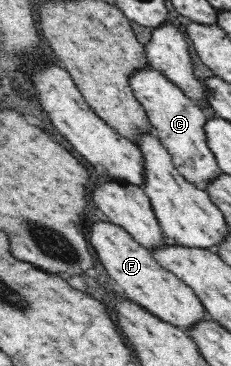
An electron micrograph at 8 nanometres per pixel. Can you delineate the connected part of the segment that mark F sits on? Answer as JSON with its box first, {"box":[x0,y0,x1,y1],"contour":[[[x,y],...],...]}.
{"box":[87,220,210,330],"contour":[[[96,220],[90,222],[87,240],[119,292],[160,320],[189,330],[200,319],[210,319],[209,313],[194,291],[172,271],[163,268],[151,255],[150,250],[136,242],[124,228],[114,223]]]}

